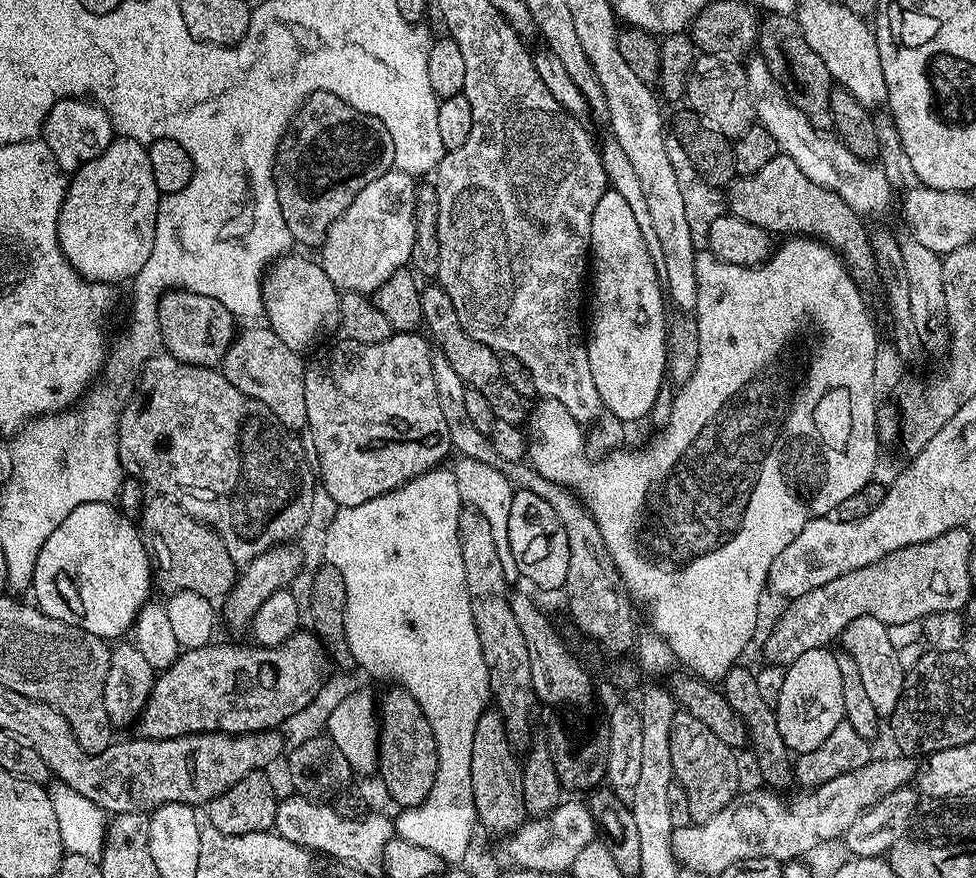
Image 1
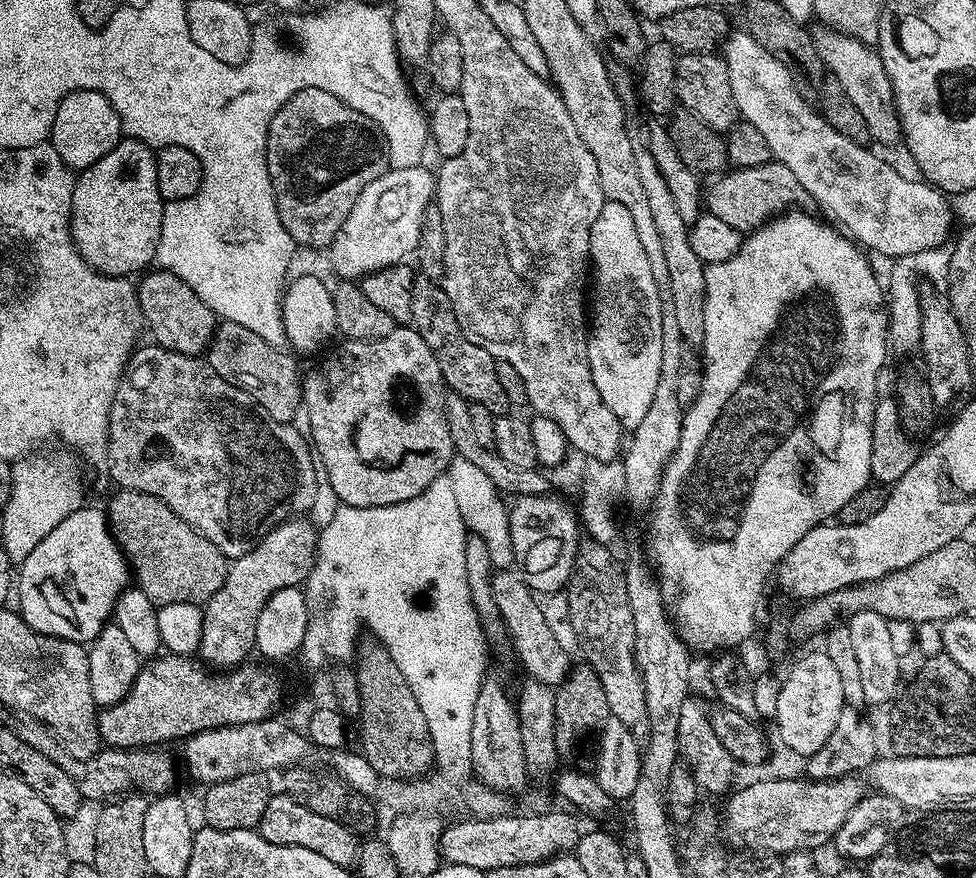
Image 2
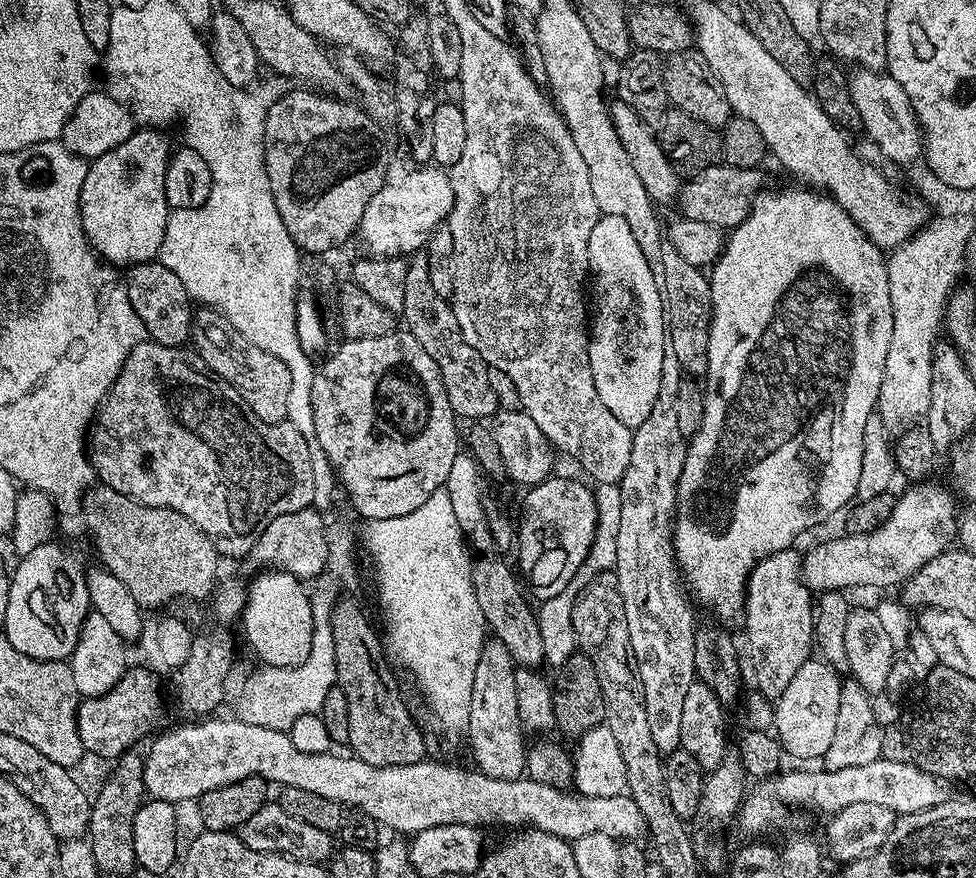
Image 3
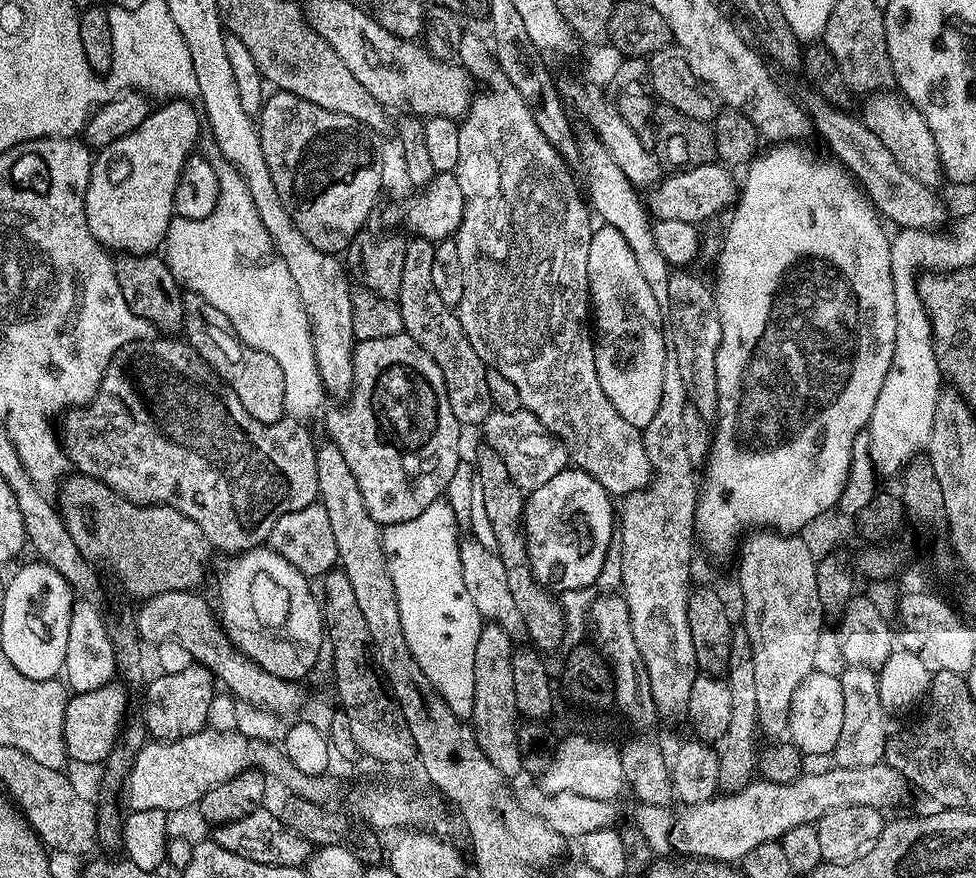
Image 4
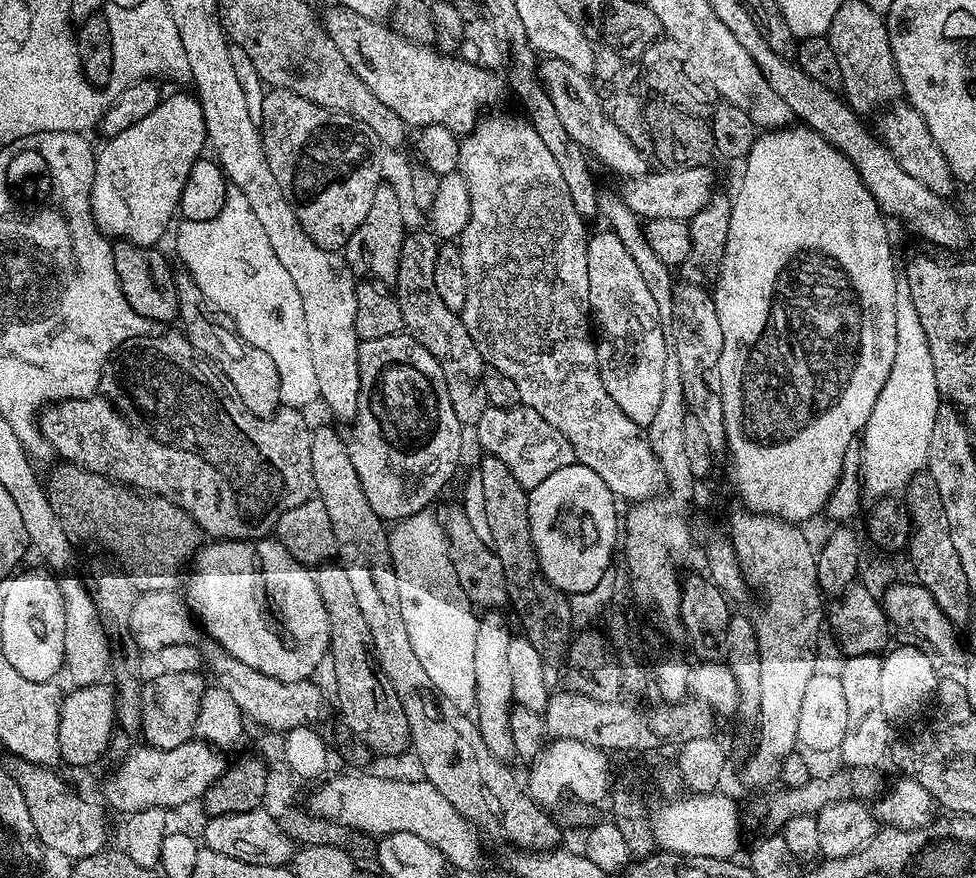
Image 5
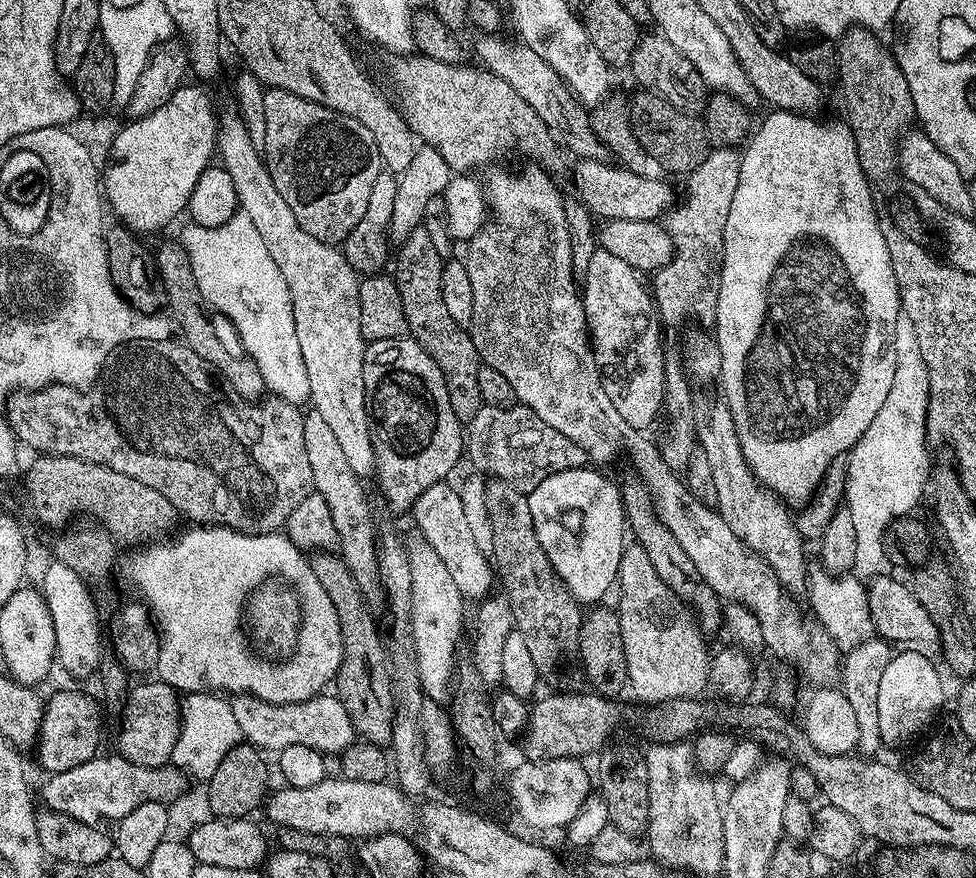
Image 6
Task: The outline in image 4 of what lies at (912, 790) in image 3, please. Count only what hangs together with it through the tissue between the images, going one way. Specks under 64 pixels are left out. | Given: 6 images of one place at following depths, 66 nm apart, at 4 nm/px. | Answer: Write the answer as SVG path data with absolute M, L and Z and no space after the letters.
M883 762L874 766L858 766L857 768L829 767L829 772L812 772L801 774L798 779L789 784L779 784L769 780L753 779L741 792L731 794L716 794L704 804L685 807L680 814L670 817L668 838L670 842L678 842L679 851L692 858L705 860L722 860L725 862L740 862L754 846L762 846L767 840L779 841L786 830L794 830L794 826L803 824L815 825L822 820L830 810L842 806L870 806L881 810L889 810L895 804L904 800L904 795L910 792L910 785L904 775Z

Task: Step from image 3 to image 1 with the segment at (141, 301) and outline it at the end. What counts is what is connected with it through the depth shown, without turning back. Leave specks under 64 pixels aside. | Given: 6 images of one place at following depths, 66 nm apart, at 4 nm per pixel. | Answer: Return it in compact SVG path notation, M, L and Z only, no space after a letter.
M169 290L160 297L158 322L160 338L167 355L203 368L223 365L224 356L238 335L237 317L230 310L226 310L222 302L183 290Z

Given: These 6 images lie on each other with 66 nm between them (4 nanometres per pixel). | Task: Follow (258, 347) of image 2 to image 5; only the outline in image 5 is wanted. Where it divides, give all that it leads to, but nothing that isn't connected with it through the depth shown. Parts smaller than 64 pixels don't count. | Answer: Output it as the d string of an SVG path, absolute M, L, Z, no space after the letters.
M180 270L175 273L176 289L178 290L178 317L179 327L183 335L196 349L212 361L224 377L234 386L238 398L242 398L242 406L250 410L255 416L273 416L281 407L280 402L280 379L274 362L270 362L270 354L250 346L236 333L236 327L232 324L229 316L213 310L207 298L198 290L198 286L188 277L188 273Z

